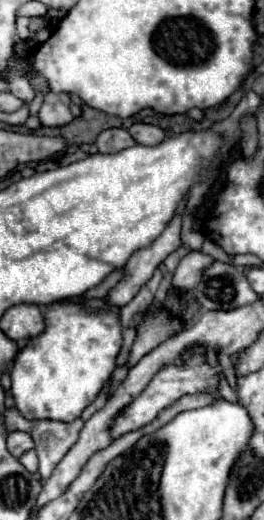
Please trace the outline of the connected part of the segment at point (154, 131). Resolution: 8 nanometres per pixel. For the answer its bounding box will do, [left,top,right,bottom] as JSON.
[129,123,165,145]

